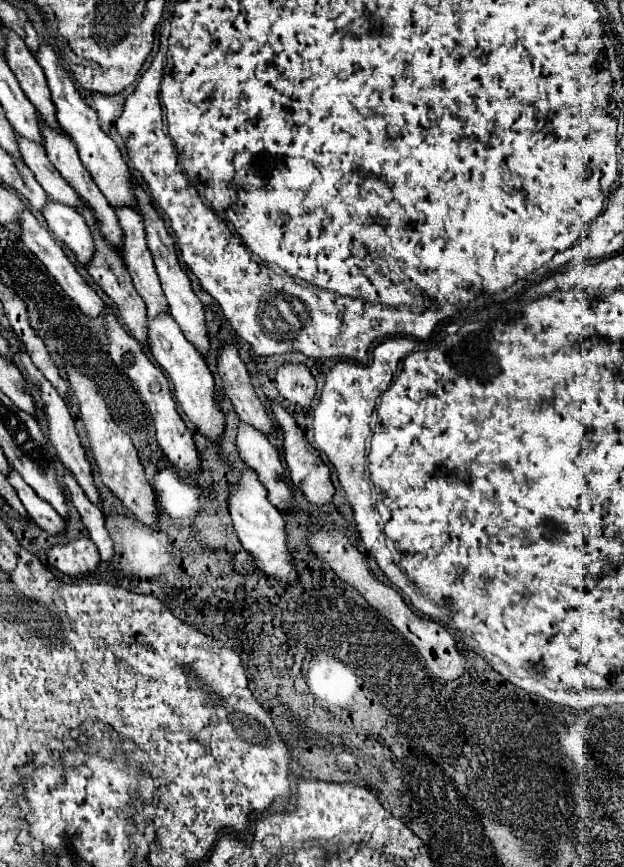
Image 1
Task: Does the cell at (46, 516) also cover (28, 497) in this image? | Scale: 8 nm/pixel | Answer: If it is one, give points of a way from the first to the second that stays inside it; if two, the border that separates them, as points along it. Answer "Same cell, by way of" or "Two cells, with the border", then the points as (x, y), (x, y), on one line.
Same cell, by way of (38, 508)

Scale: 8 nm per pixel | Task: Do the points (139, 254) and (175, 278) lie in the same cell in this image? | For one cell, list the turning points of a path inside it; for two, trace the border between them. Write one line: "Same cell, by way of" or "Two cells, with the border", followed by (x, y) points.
Two cells, with the border (137, 209), (144, 222), (147, 246), (151, 251), (151, 256), (169, 305), (168, 311)

